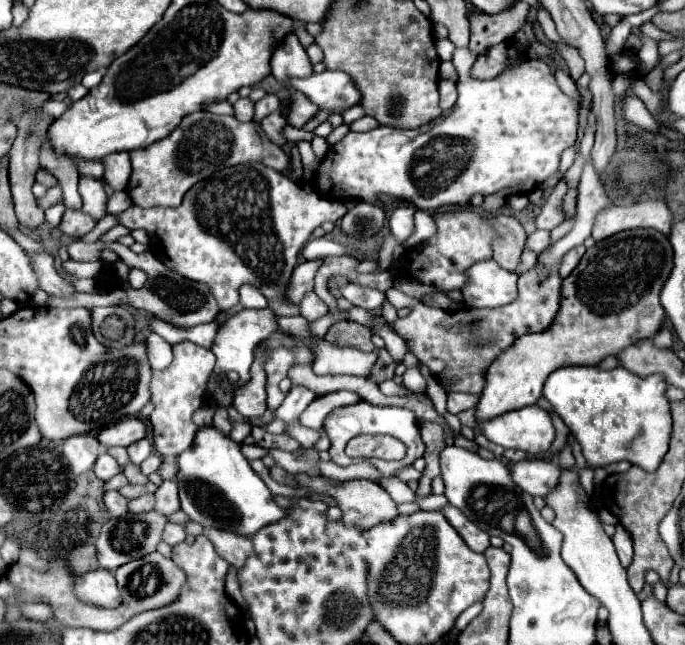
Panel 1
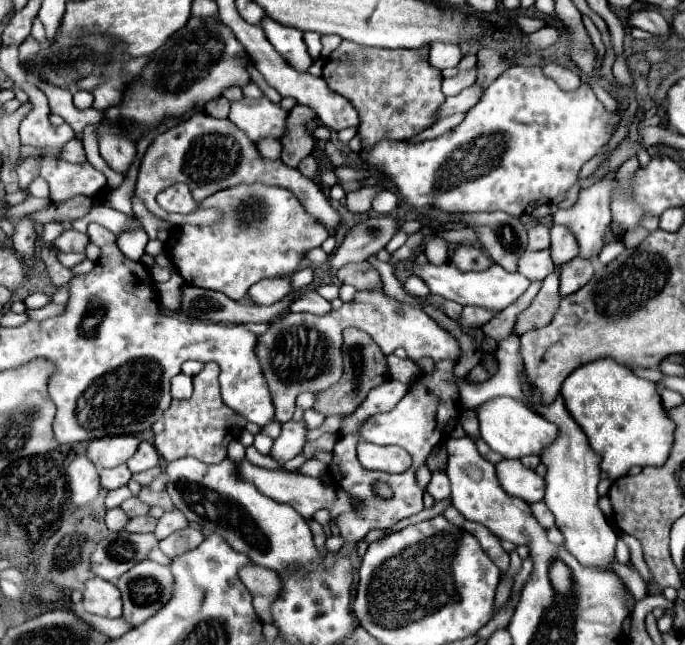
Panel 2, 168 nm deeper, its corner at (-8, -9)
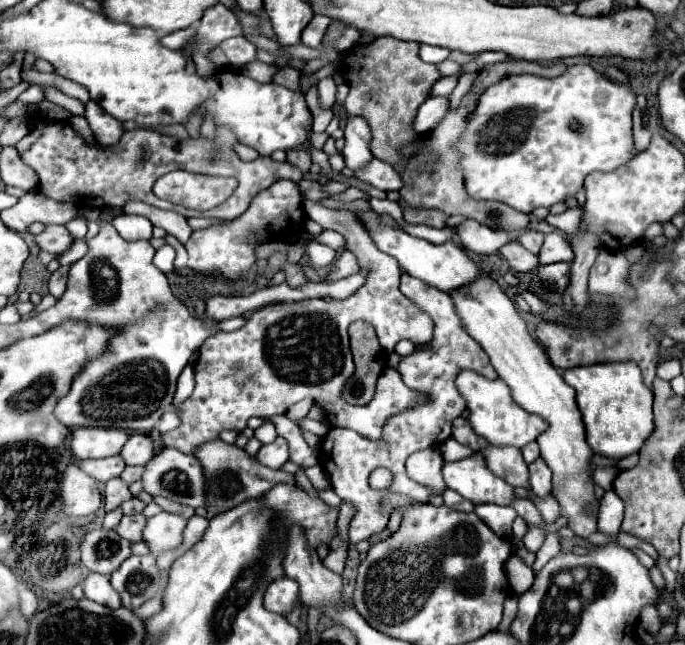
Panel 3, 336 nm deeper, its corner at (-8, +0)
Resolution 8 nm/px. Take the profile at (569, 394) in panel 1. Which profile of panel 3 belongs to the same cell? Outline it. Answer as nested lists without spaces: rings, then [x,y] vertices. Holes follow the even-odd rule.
[[[609,362],[591,364],[581,368],[565,370],[565,382],[577,392],[577,406],[583,414],[583,424],[587,430],[587,444],[593,452],[607,458],[625,458],[645,444],[653,432],[653,394],[643,384],[641,370],[633,362]]]

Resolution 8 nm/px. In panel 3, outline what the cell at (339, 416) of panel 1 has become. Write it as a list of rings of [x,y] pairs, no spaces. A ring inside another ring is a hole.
[[[409,274],[401,276],[401,286],[399,288],[415,306],[419,306],[425,314],[429,314],[429,318],[435,324],[435,334],[425,344],[425,348],[415,348],[409,356],[401,356],[399,364],[395,366],[395,370],[401,374],[403,382],[409,388],[427,396],[427,400],[423,402],[421,408],[413,408],[413,410],[407,410],[403,414],[397,414],[397,416],[389,418],[389,422],[383,428],[383,436],[381,436],[379,442],[363,438],[355,430],[331,428],[329,434],[323,438],[323,444],[321,444],[323,468],[327,470],[327,474],[331,478],[333,490],[337,492],[337,496],[341,500],[351,502],[353,508],[357,510],[357,514],[355,514],[355,518],[351,520],[351,526],[349,526],[349,538],[355,544],[361,542],[361,540],[369,540],[373,534],[385,530],[387,520],[389,520],[387,514],[379,506],[379,502],[385,498],[387,492],[379,492],[379,490],[369,488],[371,470],[375,470],[375,468],[391,470],[391,474],[393,474],[393,482],[389,486],[391,492],[411,496],[419,502],[429,502],[431,490],[423,484],[413,482],[407,476],[405,460],[413,452],[437,446],[441,440],[445,442],[451,436],[451,422],[457,416],[461,416],[461,412],[465,410],[465,402],[455,388],[455,378],[461,370],[469,368],[469,370],[479,372],[485,378],[491,378],[491,380],[497,378],[497,372],[493,370],[493,366],[491,366],[487,354],[483,352],[483,348],[477,342],[473,342],[473,338],[469,338],[469,334],[463,330],[461,320],[455,314],[455,306],[445,292],[425,284],[423,280],[417,280],[417,278],[409,276]]]

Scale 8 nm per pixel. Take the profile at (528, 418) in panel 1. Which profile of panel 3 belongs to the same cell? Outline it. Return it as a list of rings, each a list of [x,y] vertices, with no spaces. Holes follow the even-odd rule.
[[[461,370],[457,380],[457,390],[459,394],[465,398],[465,406],[469,410],[469,422],[473,426],[473,430],[487,438],[489,444],[495,446],[515,446],[515,448],[523,448],[525,444],[537,440],[537,436],[547,428],[547,422],[541,420],[535,414],[525,412],[521,406],[517,406],[511,398],[509,386],[505,386],[505,382],[501,378],[497,380],[489,380],[479,376],[473,370]]]

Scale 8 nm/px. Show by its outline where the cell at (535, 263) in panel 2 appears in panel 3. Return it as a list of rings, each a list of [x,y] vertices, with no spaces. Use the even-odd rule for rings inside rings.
[[[509,242],[507,246],[501,248],[501,254],[505,256],[505,260],[509,262],[511,268],[519,270],[519,272],[531,272],[537,264],[539,258],[535,254],[529,254],[521,244],[517,242]]]

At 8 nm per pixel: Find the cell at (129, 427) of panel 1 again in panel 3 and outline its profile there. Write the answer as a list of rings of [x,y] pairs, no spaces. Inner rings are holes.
[[[73,428],[71,452],[77,460],[107,458],[121,452],[129,434],[119,428]]]

